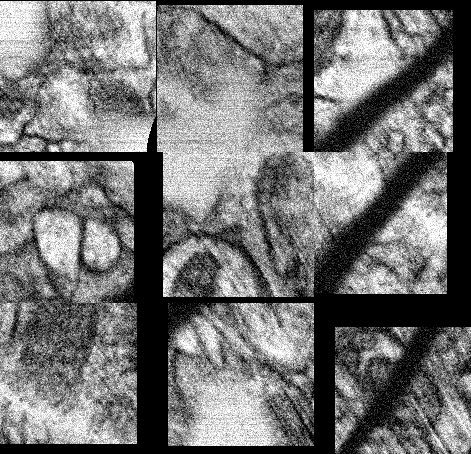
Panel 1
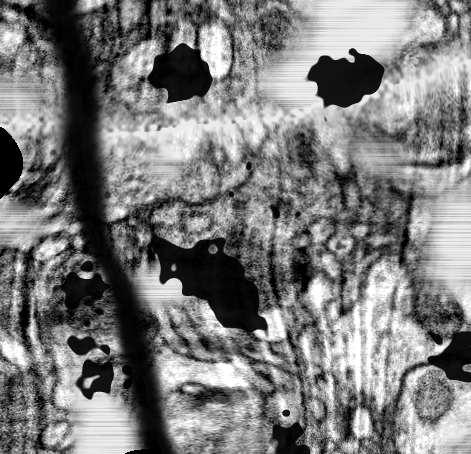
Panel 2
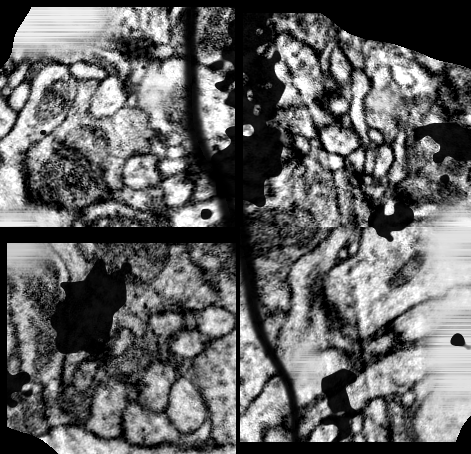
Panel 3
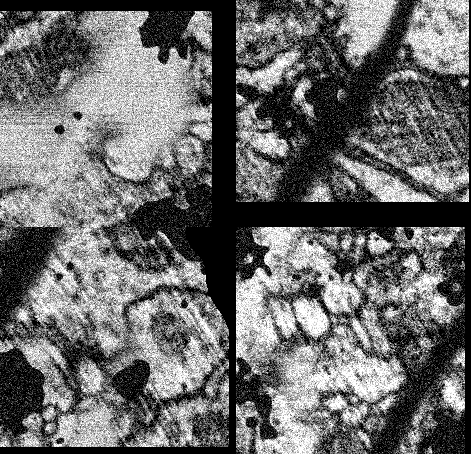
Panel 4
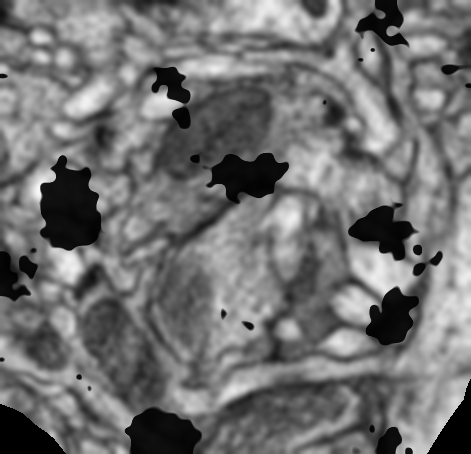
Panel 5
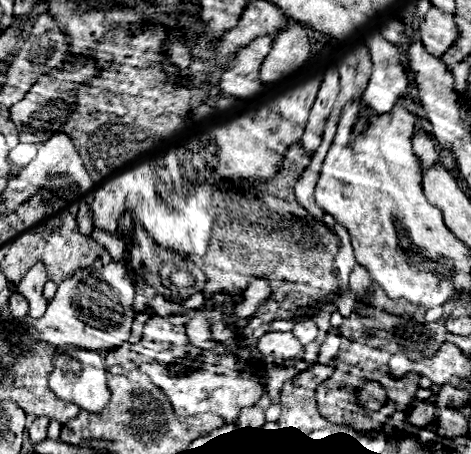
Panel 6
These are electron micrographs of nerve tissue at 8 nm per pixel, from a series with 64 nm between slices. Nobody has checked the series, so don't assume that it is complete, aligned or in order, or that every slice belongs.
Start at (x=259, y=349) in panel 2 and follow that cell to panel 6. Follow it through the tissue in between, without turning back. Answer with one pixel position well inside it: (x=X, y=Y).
(x=304, y=329)

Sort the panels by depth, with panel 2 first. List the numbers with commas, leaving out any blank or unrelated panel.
2, 4, 1, 5, 3, 6

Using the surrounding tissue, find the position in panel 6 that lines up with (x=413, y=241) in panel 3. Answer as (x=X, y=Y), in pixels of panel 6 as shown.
(x=399, y=258)

